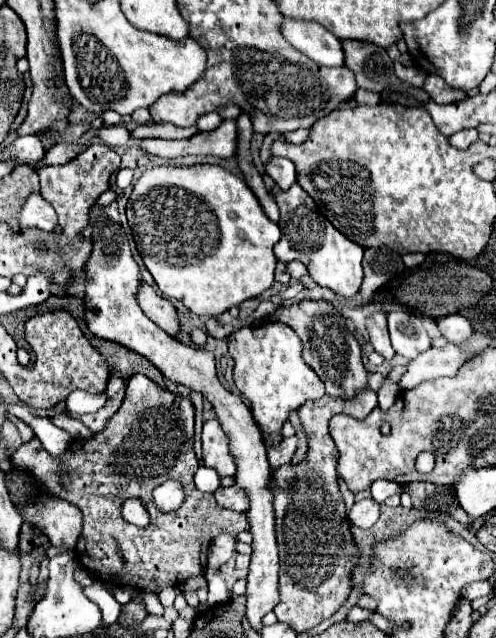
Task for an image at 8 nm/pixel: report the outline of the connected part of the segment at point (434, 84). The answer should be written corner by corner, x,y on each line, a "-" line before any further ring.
429,75
423,83
423,91
429,93
429,97
435,101
435,103
455,103
455,101
461,101
465,99
467,95
463,91
453,91
451,87
445,85
445,81
437,75

